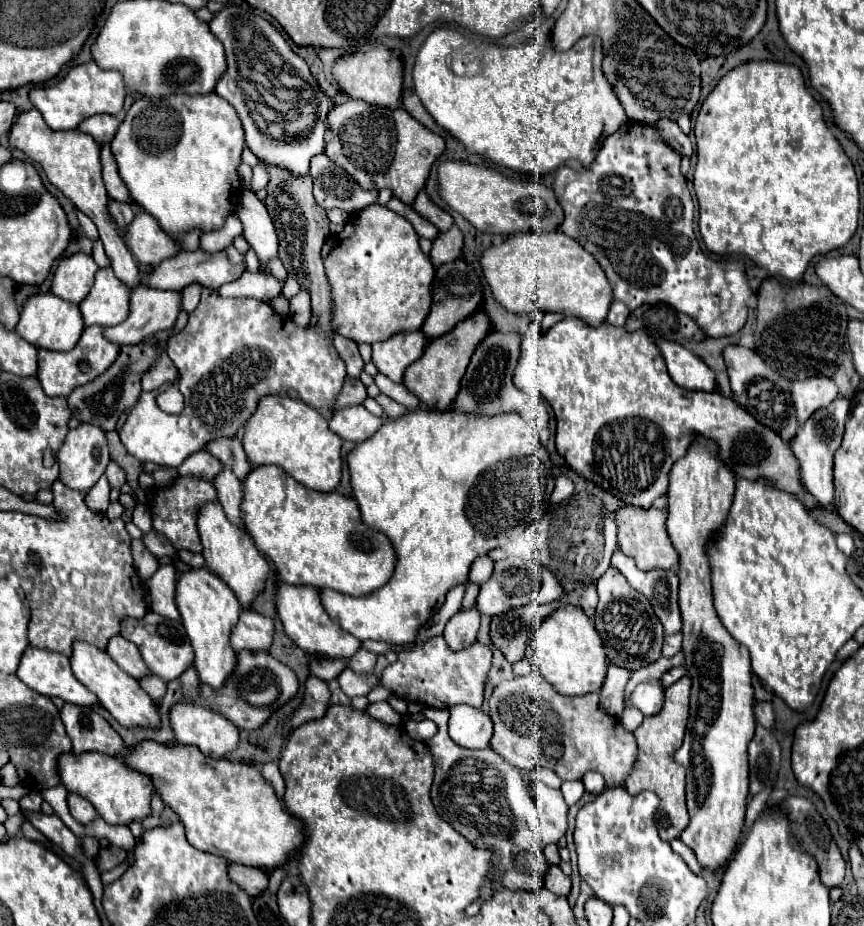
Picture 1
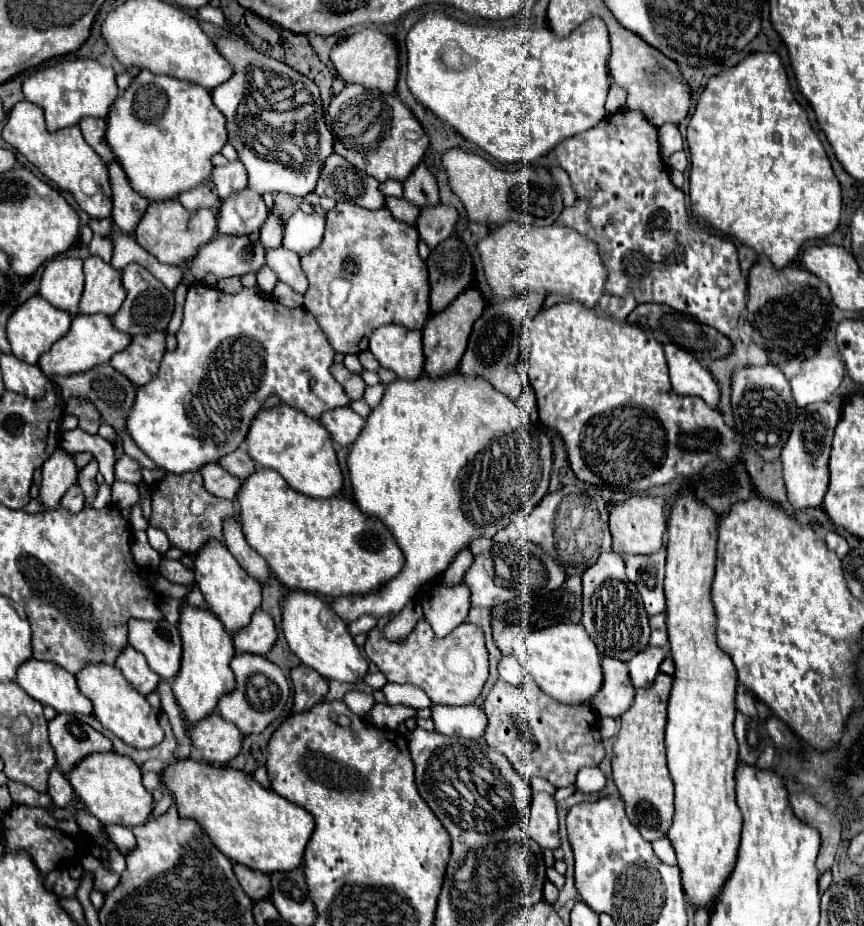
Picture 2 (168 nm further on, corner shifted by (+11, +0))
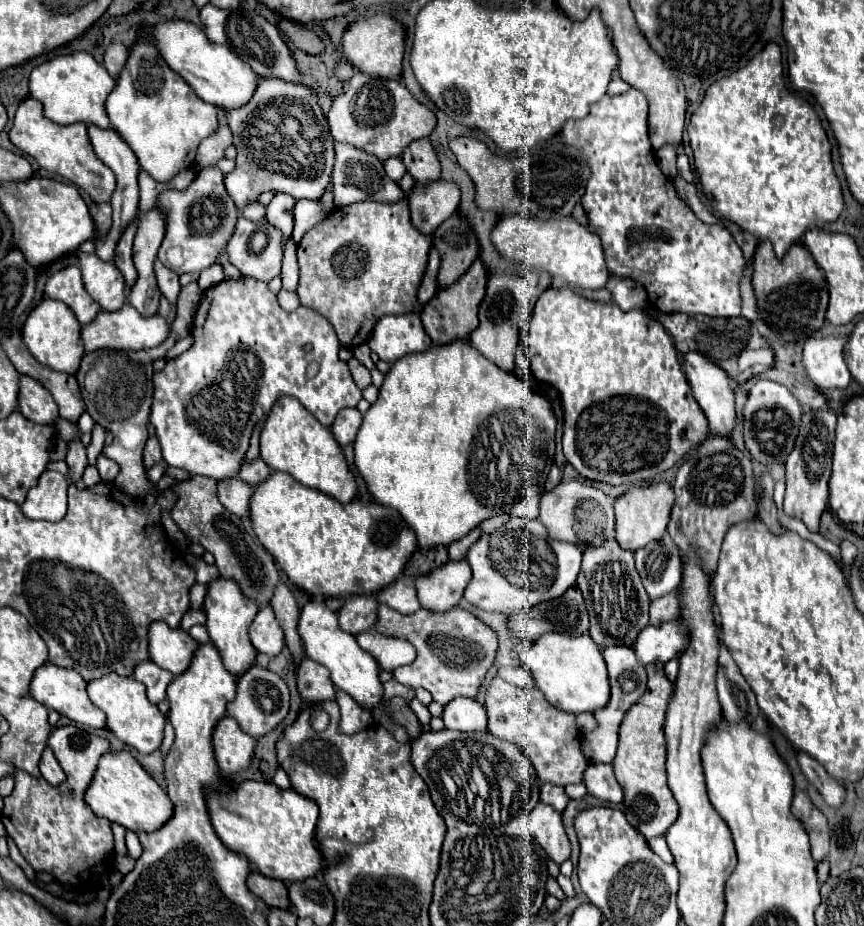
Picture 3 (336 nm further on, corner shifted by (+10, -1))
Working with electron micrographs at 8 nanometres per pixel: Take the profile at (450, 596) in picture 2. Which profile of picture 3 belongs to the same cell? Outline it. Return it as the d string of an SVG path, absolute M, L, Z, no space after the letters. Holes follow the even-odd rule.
M448 560L442 568L436 568L428 576L418 578L416 590L422 608L430 612L448 612L448 608L456 608L464 596L470 576L472 572L466 560Z

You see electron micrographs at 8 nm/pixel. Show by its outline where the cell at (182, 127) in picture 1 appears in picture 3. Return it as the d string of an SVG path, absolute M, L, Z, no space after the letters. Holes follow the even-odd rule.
M142 38L130 50L116 88L106 100L106 112L112 128L136 154L140 168L158 182L170 182L182 168L194 164L200 142L218 130L218 106L198 98L186 80L170 72L156 48Z

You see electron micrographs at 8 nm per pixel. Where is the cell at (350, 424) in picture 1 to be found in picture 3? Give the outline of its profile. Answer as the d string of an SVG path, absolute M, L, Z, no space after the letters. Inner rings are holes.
M344 408L338 412L334 424L332 424L332 434L338 440L340 446L346 446L354 442L358 430L362 424L362 414L356 408Z

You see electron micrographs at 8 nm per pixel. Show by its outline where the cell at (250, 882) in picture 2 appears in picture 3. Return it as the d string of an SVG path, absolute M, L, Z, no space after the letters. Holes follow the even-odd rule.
M250 872L248 880L248 890L258 896L260 900L264 900L264 904L268 904L270 908L290 908L288 902L288 892L286 892L286 884L282 880L276 878L266 878L260 872Z

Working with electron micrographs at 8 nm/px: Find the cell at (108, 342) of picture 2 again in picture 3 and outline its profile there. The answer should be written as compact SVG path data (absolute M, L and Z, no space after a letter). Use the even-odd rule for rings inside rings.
M124 304L120 310L100 312L90 324L82 326L80 340L82 340L84 352L96 352L100 348L106 348L106 350L144 350L144 348L160 346L164 342L164 338L168 336L168 330L170 330L170 322L164 320L160 314L144 318L130 304Z

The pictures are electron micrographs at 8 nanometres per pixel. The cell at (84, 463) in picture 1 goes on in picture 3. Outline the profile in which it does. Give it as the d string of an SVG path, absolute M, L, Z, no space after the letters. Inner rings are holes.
M46 470L38 484L30 488L26 502L20 506L26 516L32 520L48 520L58 522L66 516L68 502L68 478L60 472Z

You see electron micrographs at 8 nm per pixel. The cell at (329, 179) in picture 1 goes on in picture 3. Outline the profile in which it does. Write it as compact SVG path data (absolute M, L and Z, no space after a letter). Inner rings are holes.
M336 142L336 164L332 172L332 190L334 190L336 206L350 206L350 204L364 202L364 200L392 204L404 198L404 192L400 190L400 186L386 176L382 162L378 162L370 154L358 152L356 148L348 144L340 144L340 142Z

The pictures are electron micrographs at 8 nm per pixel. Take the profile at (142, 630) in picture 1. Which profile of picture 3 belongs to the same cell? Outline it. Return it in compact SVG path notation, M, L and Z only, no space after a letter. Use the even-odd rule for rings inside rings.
M154 622L148 628L148 656L154 664L170 670L174 676L182 674L192 660L198 642L180 628L170 628L164 622Z

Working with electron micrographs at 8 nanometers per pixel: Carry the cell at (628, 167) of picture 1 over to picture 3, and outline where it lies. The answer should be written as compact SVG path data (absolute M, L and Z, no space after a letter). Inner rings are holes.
M630 88L628 92L620 94L620 96L604 96L598 104L592 106L590 114L582 120L568 120L562 128L562 138L566 144L578 148L578 152L582 152L582 156L586 156L588 164L590 164L590 180L586 184L586 192L582 196L582 206L586 210L586 216L588 216L588 224L586 228L590 232L594 232L600 240L602 240L602 248L604 248L604 254L606 254L606 266L608 266L608 272L612 276L622 276L622 278L630 278L630 280L636 280L640 282L646 292L648 292L648 302L662 310L662 312L682 312L682 314L688 314L688 316L696 316L696 314L702 314L702 316L710 316L710 318L736 318L742 314L742 298L740 298L740 282L742 282L742 276L744 276L744 270L746 270L746 260L744 260L744 254L740 250L740 246L734 242L732 234L728 232L728 228L724 224L704 224L702 220L698 220L698 216L688 208L686 210L686 204L676 196L676 190L674 190L674 184L670 178L666 178L658 164L656 164L656 154L654 154L654 148L650 144L650 134L648 134L648 104L646 104L646 98L642 96L642 92Z

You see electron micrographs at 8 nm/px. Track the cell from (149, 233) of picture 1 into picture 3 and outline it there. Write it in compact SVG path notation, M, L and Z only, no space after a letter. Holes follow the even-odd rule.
M204 168L198 172L198 176L192 180L192 184L178 192L178 190L166 190L162 196L158 196L156 208L166 220L166 236L162 240L158 260L174 270L176 274L200 274L204 268L214 264L220 250L224 254L226 244L234 232L234 224L238 220L238 210L228 196L224 188L224 176L222 172L214 168ZM170 248L174 248L180 254L180 260L174 262L168 258Z

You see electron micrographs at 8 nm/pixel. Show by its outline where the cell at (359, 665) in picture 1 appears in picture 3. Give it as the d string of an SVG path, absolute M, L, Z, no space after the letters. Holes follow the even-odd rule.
M394 582L392 586L380 590L376 598L380 604L388 604L392 610L400 614L414 614L420 608L416 588L406 582Z

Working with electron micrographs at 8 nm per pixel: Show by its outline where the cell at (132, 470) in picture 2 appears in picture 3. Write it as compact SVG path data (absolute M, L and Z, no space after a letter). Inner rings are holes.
M150 438L150 440L146 442L144 454L142 454L142 462L144 462L144 468L148 470L148 468L156 466L160 460L162 460L162 456L160 456L160 446L158 446L158 440L156 440L156 438Z

